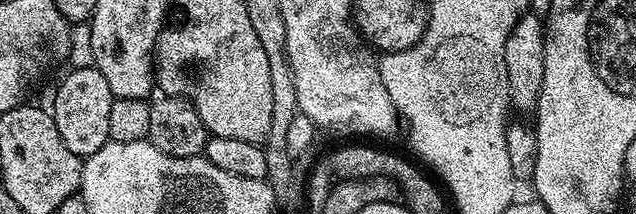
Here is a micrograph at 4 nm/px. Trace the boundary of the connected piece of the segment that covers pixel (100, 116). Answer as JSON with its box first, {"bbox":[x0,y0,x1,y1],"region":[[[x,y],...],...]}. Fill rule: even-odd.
{"bbox":[53,66,115,158],"region":[[[95,66],[77,68],[69,72],[61,80],[57,93],[53,96],[53,121],[63,138],[67,150],[82,158],[95,154],[110,141],[111,106],[115,97],[111,94],[111,86],[107,86],[107,78]]]}

